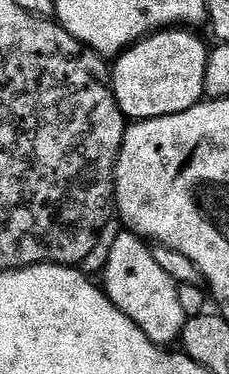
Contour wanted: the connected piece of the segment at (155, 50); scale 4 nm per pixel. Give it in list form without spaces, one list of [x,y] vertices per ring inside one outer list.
[[[162,28],[137,39],[131,46],[125,47],[111,62],[111,85],[113,98],[117,107],[126,119],[154,118],[164,114],[174,114],[180,110],[191,108],[202,101],[204,90],[204,70],[210,51],[205,42],[197,34],[192,34],[189,28]]]

